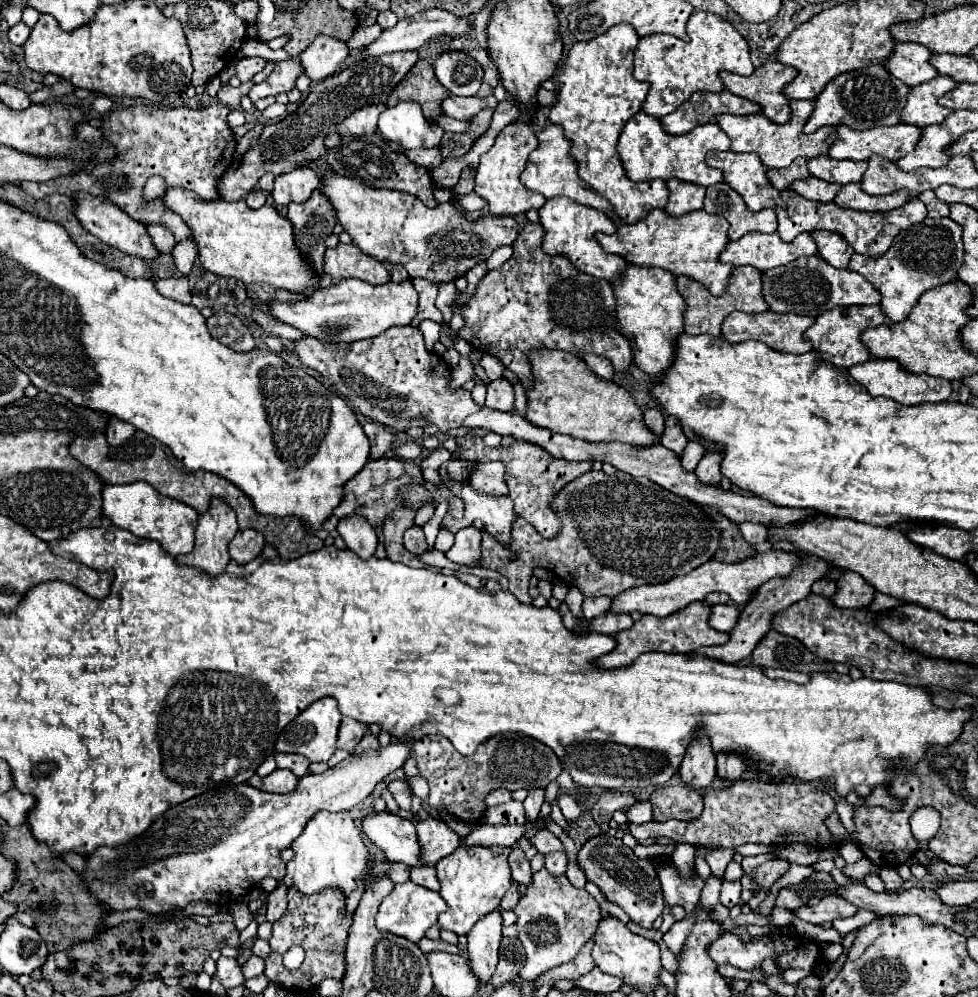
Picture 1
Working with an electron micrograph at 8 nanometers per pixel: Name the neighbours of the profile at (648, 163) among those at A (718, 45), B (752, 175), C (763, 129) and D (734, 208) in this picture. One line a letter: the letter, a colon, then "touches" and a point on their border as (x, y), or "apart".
A: touches (650, 114)
B: touches (715, 167)
C: touches (725, 132)
D: touches (714, 183)

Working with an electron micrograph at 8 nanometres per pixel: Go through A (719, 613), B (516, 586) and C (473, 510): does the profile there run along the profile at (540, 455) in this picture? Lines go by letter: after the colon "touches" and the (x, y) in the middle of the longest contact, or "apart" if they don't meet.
A: apart
B: touches (552, 510)
C: touches (513, 505)

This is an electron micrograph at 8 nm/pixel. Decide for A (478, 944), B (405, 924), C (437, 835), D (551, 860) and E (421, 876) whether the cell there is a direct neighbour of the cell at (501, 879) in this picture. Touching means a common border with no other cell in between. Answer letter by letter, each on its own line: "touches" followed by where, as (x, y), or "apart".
A: touches (480, 918)
B: touches (446, 908)
C: touches (446, 856)
D: apart
E: touches (438, 877)

